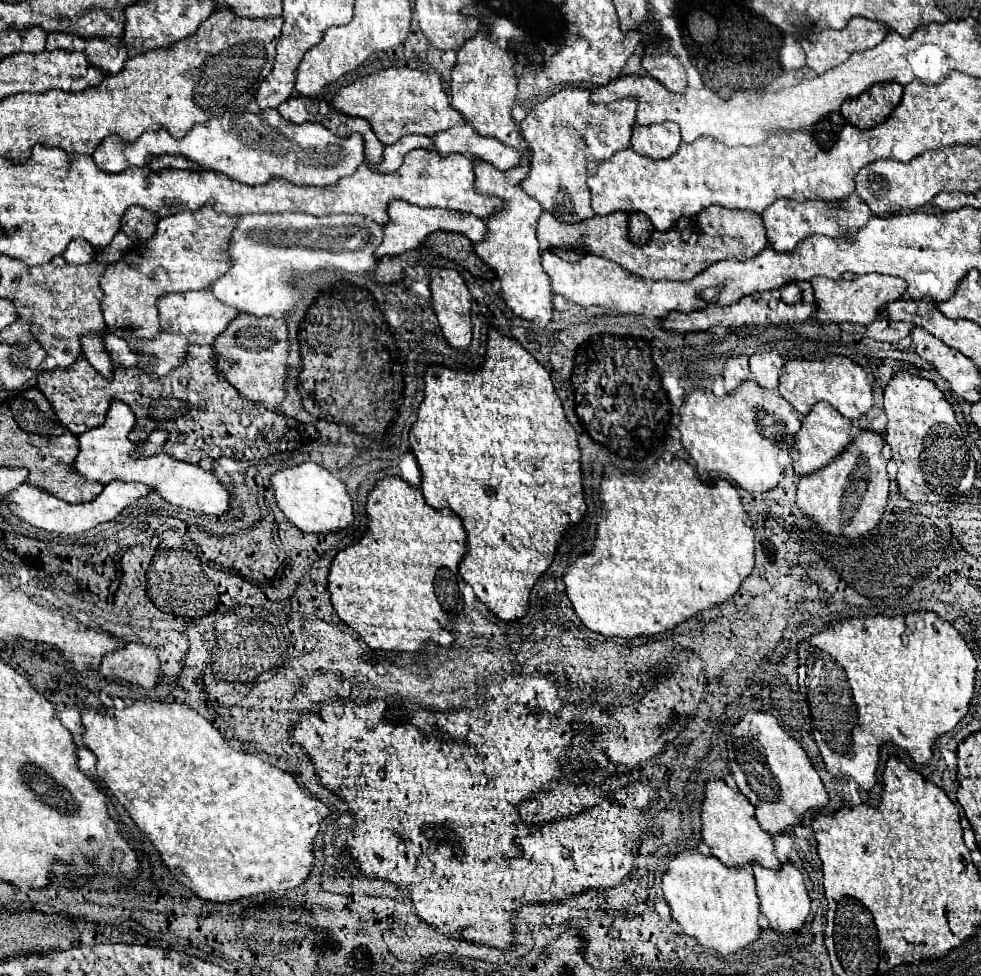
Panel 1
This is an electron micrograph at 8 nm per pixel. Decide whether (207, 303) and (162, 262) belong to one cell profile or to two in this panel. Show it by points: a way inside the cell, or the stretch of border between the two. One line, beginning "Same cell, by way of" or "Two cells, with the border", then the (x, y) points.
Two cells, with the border (161, 332), (161, 327), (159, 324), (159, 315), (157, 310), (157, 300), (159, 298), (162, 298), (164, 295), (170, 293), (185, 293), (209, 288)

